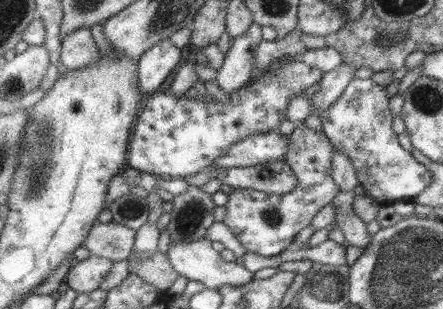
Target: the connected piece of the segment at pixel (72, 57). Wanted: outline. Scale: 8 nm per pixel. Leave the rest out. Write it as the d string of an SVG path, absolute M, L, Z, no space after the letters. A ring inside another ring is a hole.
M81 26L71 30L61 40L60 58L68 71L76 70L99 59L98 49L90 36L90 27Z

